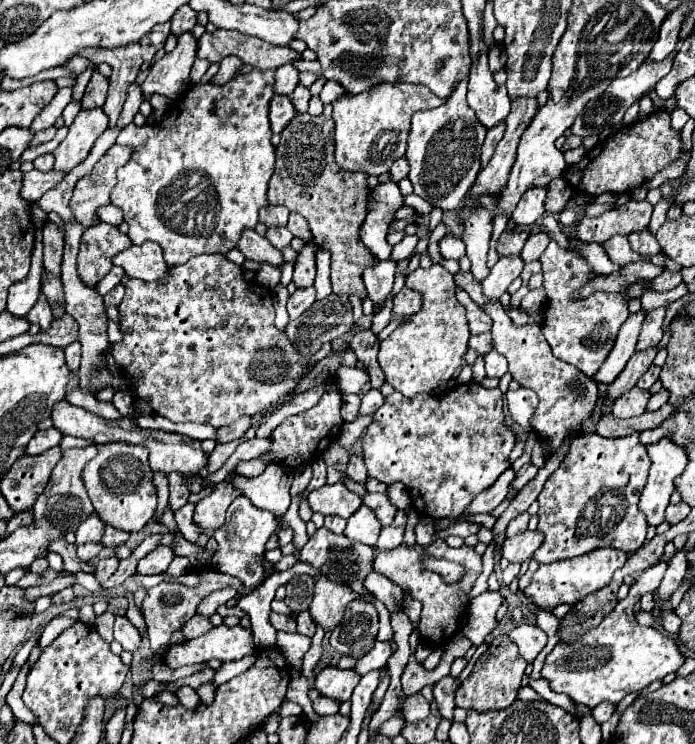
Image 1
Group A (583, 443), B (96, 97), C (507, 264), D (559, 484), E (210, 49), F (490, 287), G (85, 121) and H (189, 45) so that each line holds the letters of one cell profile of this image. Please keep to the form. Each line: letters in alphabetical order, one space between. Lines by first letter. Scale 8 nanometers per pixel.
A D
B
C F
E
G
H

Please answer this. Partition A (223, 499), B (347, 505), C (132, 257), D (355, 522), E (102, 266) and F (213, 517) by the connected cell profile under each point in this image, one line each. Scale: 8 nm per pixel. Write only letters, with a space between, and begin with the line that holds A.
A F
B
C
D
E

